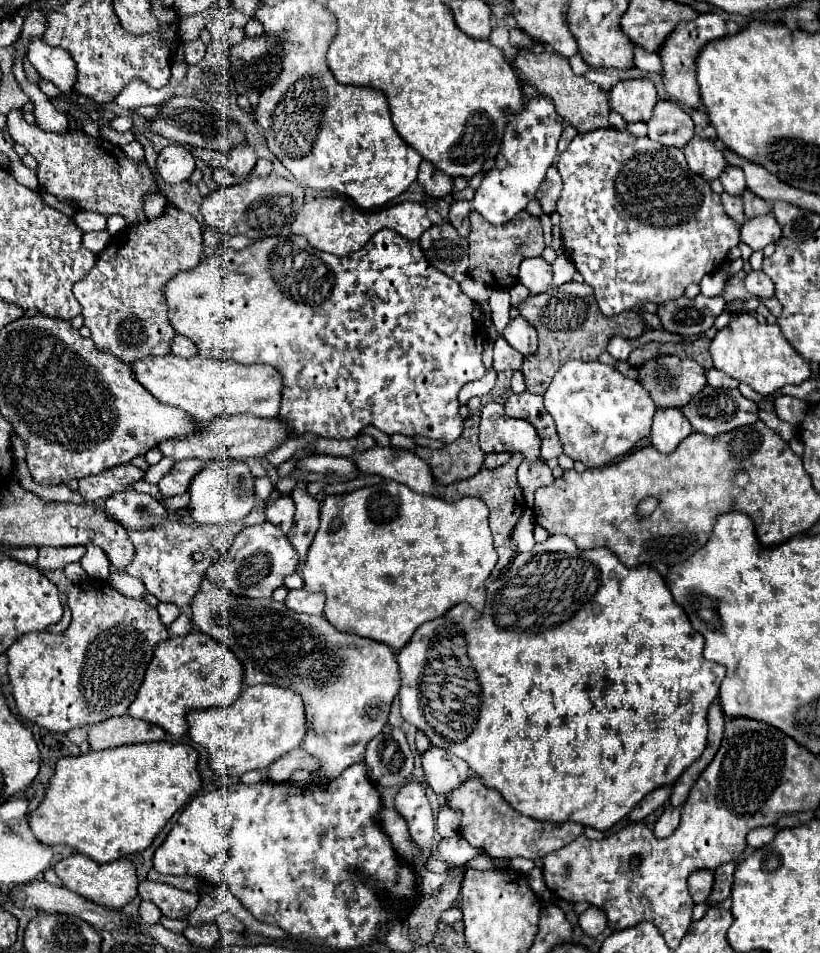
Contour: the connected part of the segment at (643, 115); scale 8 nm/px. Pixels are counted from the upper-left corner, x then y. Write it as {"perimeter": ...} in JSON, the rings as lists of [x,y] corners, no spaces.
{"perimeter":[[[622,80],[610,90],[610,106],[626,122],[648,122],[656,102],[656,88],[650,80]]]}

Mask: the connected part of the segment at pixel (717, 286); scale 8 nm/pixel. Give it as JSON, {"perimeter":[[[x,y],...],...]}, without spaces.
{"perimeter":[[[738,258],[738,260],[728,260],[724,262],[716,272],[704,276],[704,280],[700,282],[700,288],[702,288],[702,294],[704,296],[720,296],[726,288],[726,282],[736,276],[740,270],[743,269],[744,260]]]}

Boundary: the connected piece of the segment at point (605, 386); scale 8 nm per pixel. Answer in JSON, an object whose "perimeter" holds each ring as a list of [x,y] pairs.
{"perimeter":[[[570,360],[550,382],[544,394],[544,406],[556,422],[564,454],[582,460],[588,468],[600,468],[626,454],[640,438],[650,434],[656,404],[648,390],[610,364]]]}

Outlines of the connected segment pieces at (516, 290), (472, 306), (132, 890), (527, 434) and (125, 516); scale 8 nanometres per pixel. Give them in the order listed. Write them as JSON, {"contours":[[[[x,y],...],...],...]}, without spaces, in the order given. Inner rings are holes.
{"contours":[[[[516,282],[516,284],[510,288],[510,296],[512,296],[512,304],[516,306],[516,304],[520,304],[522,300],[526,300],[526,298],[530,296],[530,292],[524,288],[524,284]]],[[[384,228],[372,240],[356,254],[338,258],[332,254],[324,254],[314,250],[308,240],[300,236],[292,238],[266,238],[256,240],[244,250],[234,250],[228,246],[222,246],[216,254],[206,256],[200,260],[200,264],[192,270],[178,272],[172,276],[172,280],[164,286],[164,300],[168,304],[168,318],[172,328],[178,334],[188,336],[200,350],[200,356],[204,358],[226,358],[240,364],[270,364],[282,374],[282,404],[278,418],[284,420],[292,428],[292,438],[304,436],[304,434],[316,434],[324,438],[354,438],[358,436],[366,426],[374,426],[388,436],[392,434],[404,434],[404,436],[426,436],[432,440],[452,442],[462,432],[462,418],[458,414],[458,392],[460,388],[476,378],[484,376],[484,364],[482,364],[482,338],[478,336],[478,322],[482,318],[480,306],[472,302],[462,290],[460,284],[444,272],[436,270],[428,264],[422,248],[418,242],[404,240],[400,234]]],[[[72,854],[64,860],[58,860],[54,866],[54,872],[58,874],[58,878],[62,880],[64,888],[80,894],[82,898],[96,902],[104,908],[122,908],[128,902],[134,900],[134,896],[138,894],[138,878],[136,878],[136,868],[130,860],[120,858],[116,862],[106,862],[106,864],[98,864],[92,858],[84,856],[84,854]]],[[[490,402],[480,412],[480,448],[488,452],[522,452],[526,460],[540,458],[540,438],[524,422],[504,416],[504,406]]],[[[136,490],[116,492],[108,500],[104,500],[104,510],[108,512],[108,516],[124,524],[126,530],[156,526],[166,516],[164,506],[156,498]]]]}

